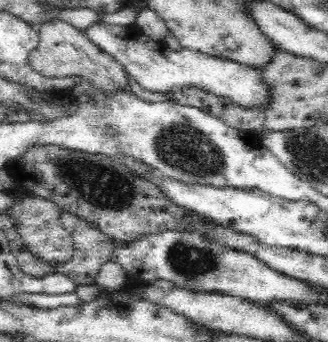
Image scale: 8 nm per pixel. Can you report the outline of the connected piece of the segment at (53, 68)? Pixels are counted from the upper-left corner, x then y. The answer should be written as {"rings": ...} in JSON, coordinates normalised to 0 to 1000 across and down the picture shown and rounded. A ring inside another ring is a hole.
{"rings":[[[180,53],[149,56],[143,64],[125,64],[119,73],[119,135],[85,167],[91,193],[125,219],[146,228],[186,228],[235,222],[253,234],[280,237],[290,263],[314,263],[326,275],[345,266],[387,263],[387,219],[378,196],[338,161],[317,155],[293,129],[259,102],[259,88],[241,88],[229,76]]]}

